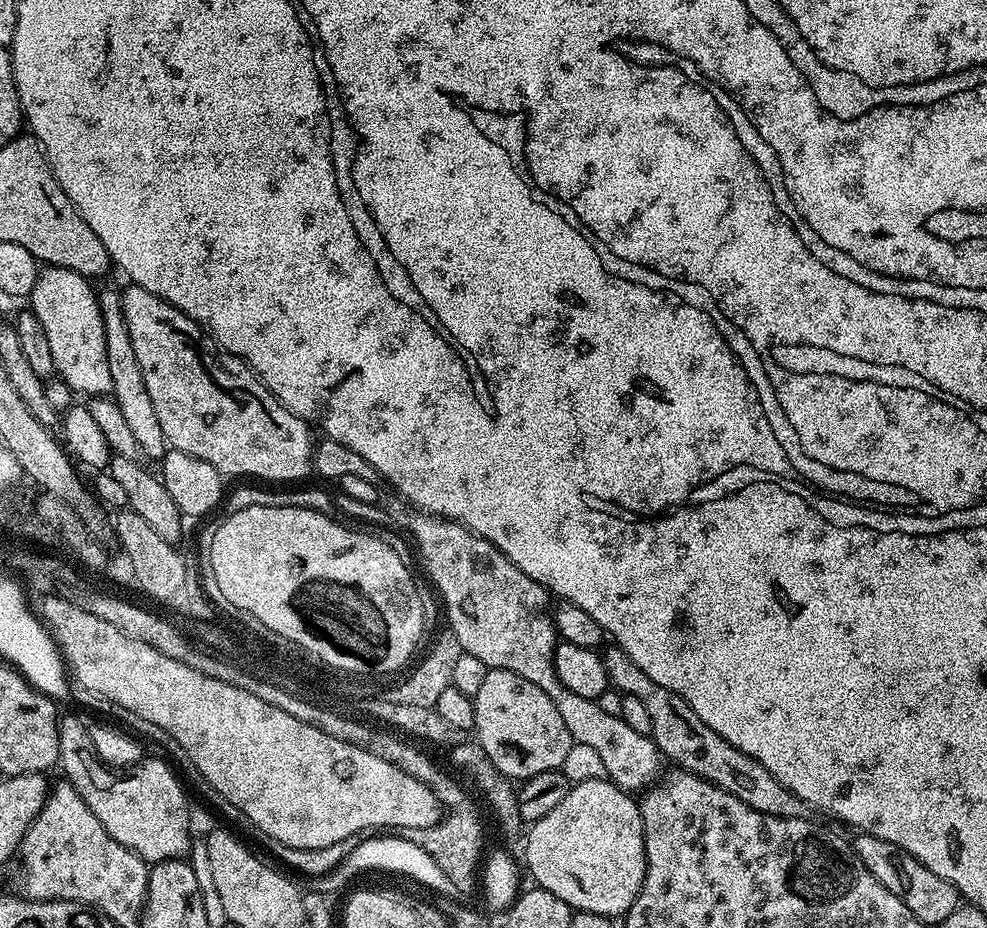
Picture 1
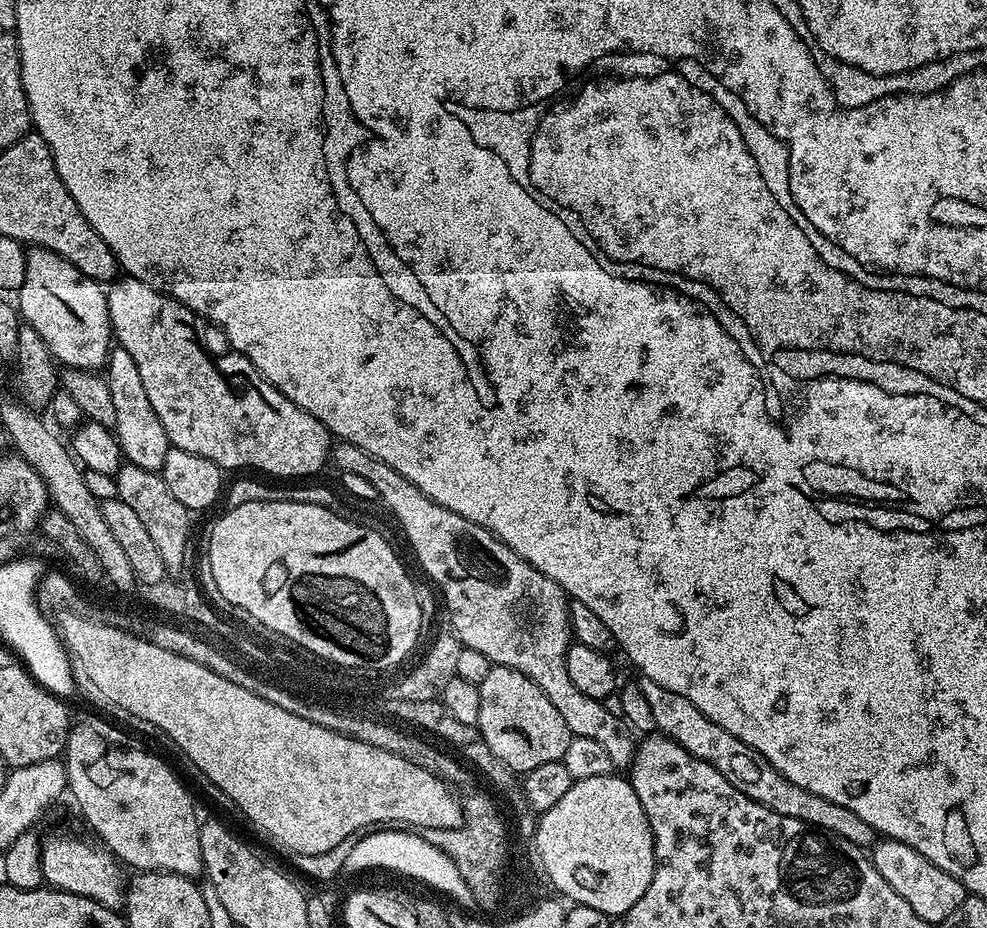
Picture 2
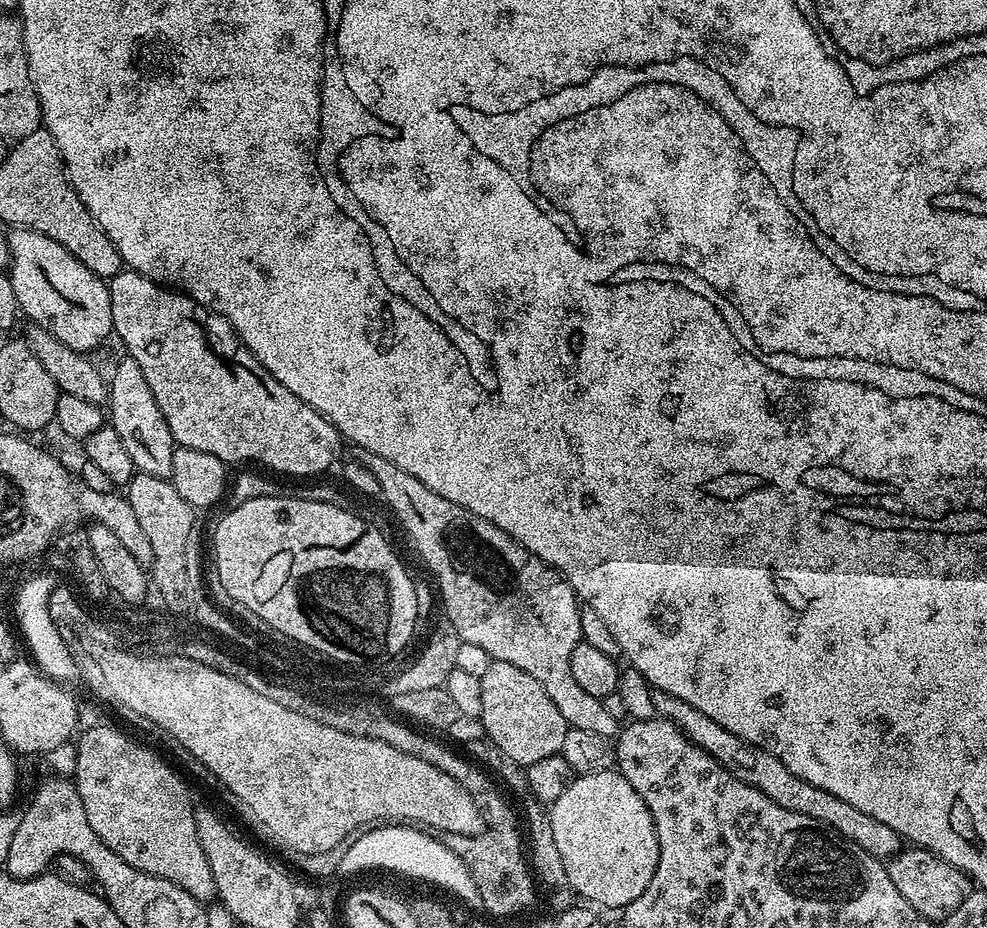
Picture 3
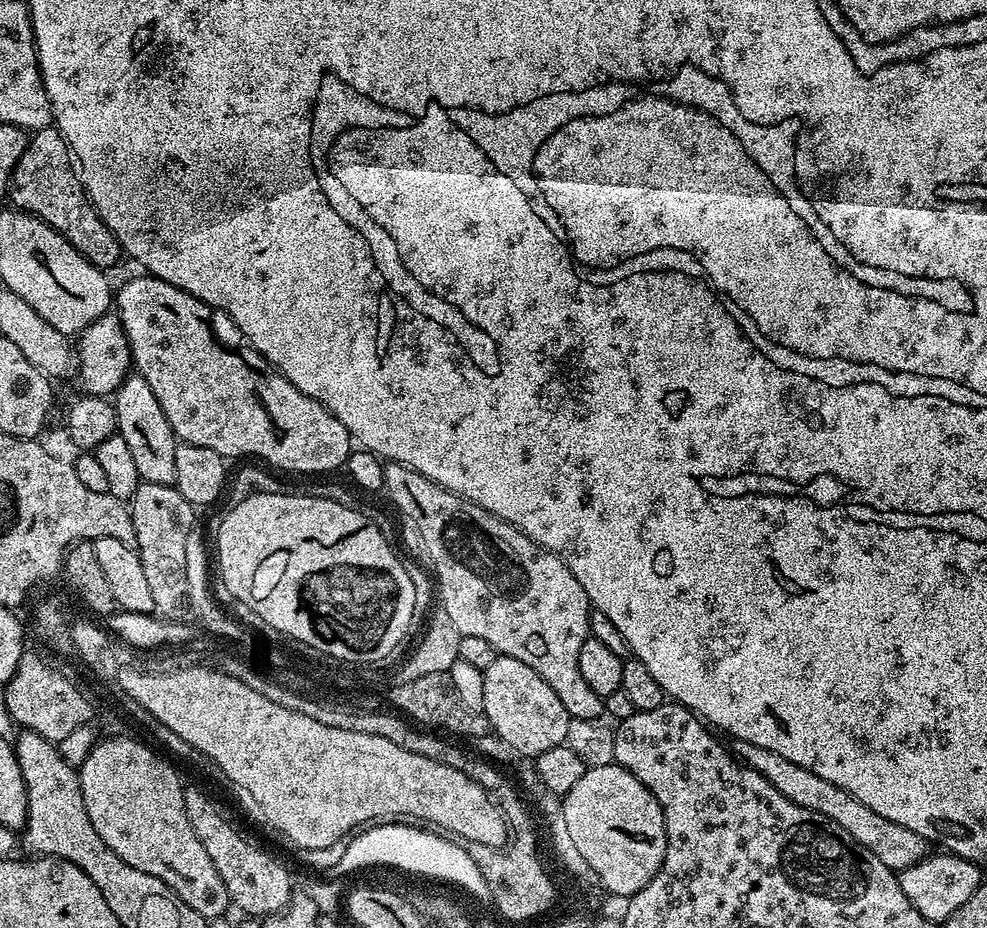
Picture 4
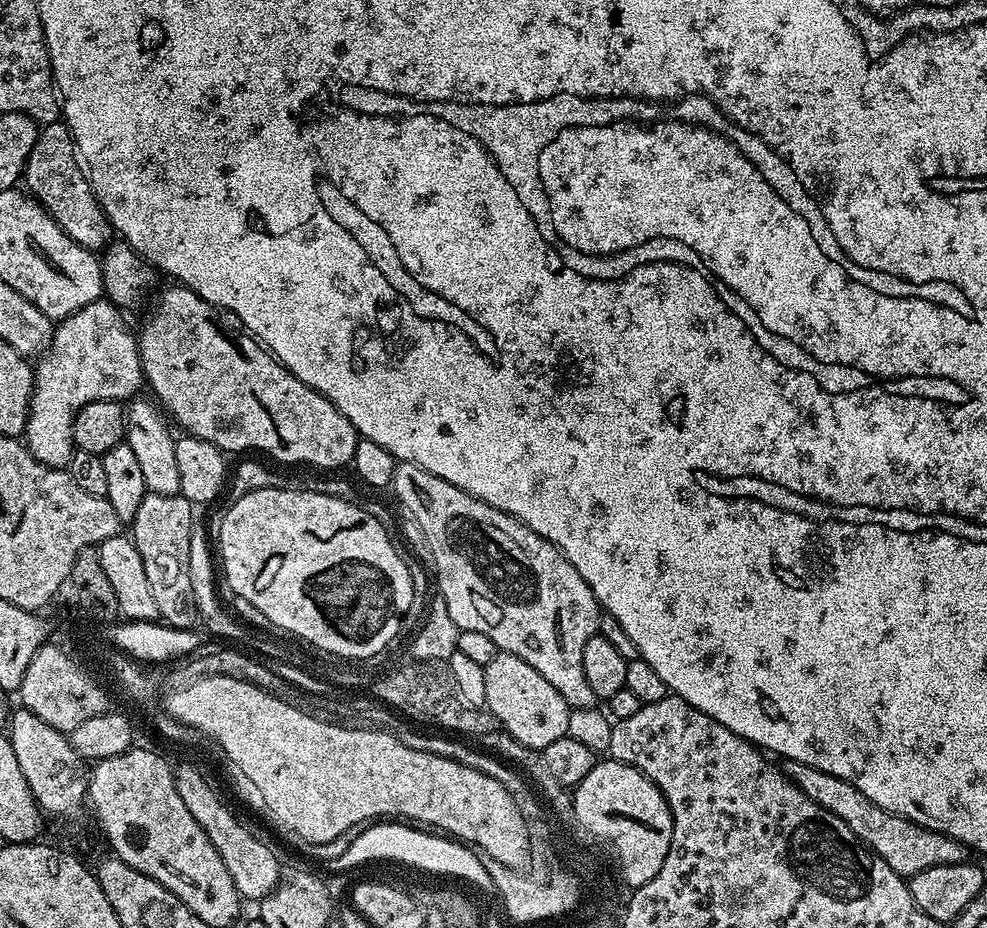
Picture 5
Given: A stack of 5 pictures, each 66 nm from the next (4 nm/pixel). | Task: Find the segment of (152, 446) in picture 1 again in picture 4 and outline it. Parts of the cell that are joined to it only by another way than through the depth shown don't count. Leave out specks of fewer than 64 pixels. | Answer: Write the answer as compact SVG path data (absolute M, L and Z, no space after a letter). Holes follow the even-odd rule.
M139 374L128 375L120 383L119 390L114 393L114 403L117 433L130 449L141 481L145 484L175 485L174 450L178 441L170 422L166 422L166 414L162 414L162 406L158 406L158 398L154 398L154 390L150 390L146 378Z

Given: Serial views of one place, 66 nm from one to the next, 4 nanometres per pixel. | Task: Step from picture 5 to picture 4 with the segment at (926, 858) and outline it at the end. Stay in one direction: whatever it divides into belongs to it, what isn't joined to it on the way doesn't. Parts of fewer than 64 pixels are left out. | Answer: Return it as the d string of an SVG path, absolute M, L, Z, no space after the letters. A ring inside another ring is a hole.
M745 740L735 741L734 752L748 767L762 774L762 778L766 778L770 786L790 798L790 802L806 806L806 810L826 814L830 822L838 822L838 826L842 826L842 830L846 830L846 834L850 834L850 838L854 838L858 846L870 850L870 854L874 854L874 858L878 858L878 862L882 862L882 866L890 871L898 874L906 870L906 866L914 866L914 862L929 855L928 841L914 834L914 830L906 830L906 826L898 826L898 822L890 822L882 818L882 814L874 814L874 810L870 810L870 806L862 806L862 802L854 798L854 794L834 786L834 782L826 782L826 778L818 778L818 774L810 774L810 770L790 762L790 758L782 758L782 754L774 754L774 750L754 746Z

